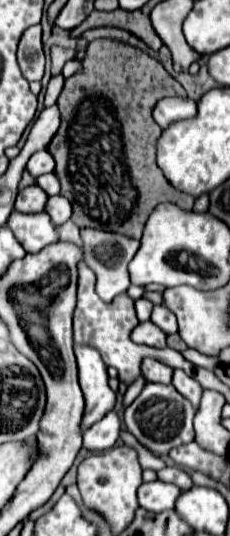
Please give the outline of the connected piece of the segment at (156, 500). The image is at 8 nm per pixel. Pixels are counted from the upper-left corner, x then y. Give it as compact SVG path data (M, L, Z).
M156 480L156 482L146 482L138 488L138 502L142 508L150 512L164 512L174 508L180 494L182 490L178 486Z

